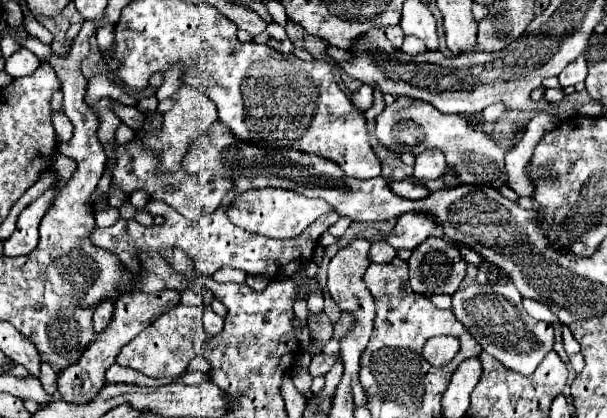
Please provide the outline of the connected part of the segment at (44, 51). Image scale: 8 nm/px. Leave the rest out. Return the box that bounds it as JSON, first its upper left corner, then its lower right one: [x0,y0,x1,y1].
[23,38,53,64]

